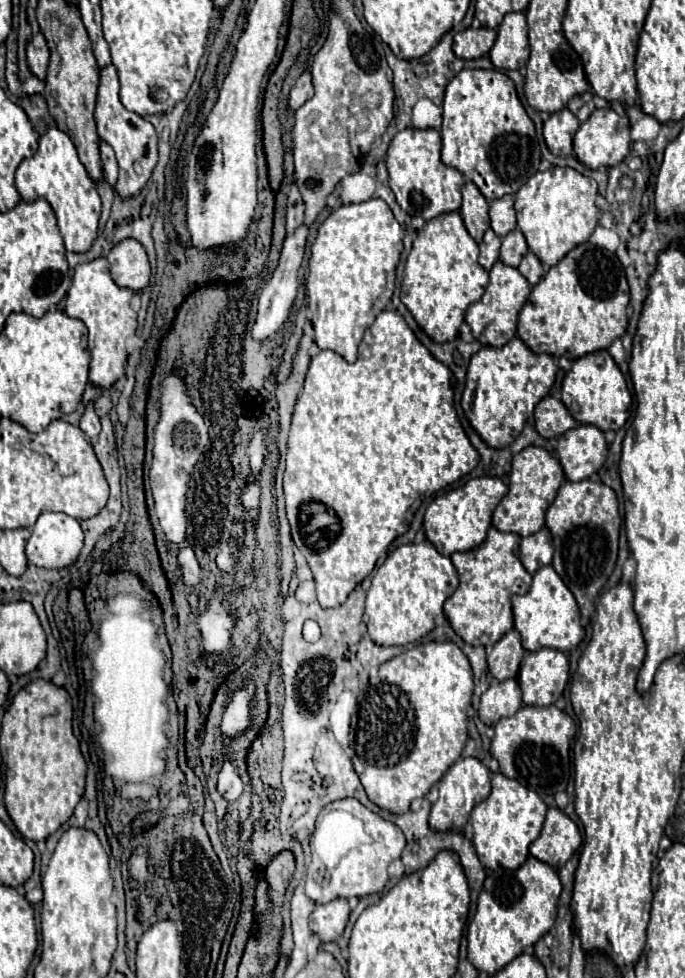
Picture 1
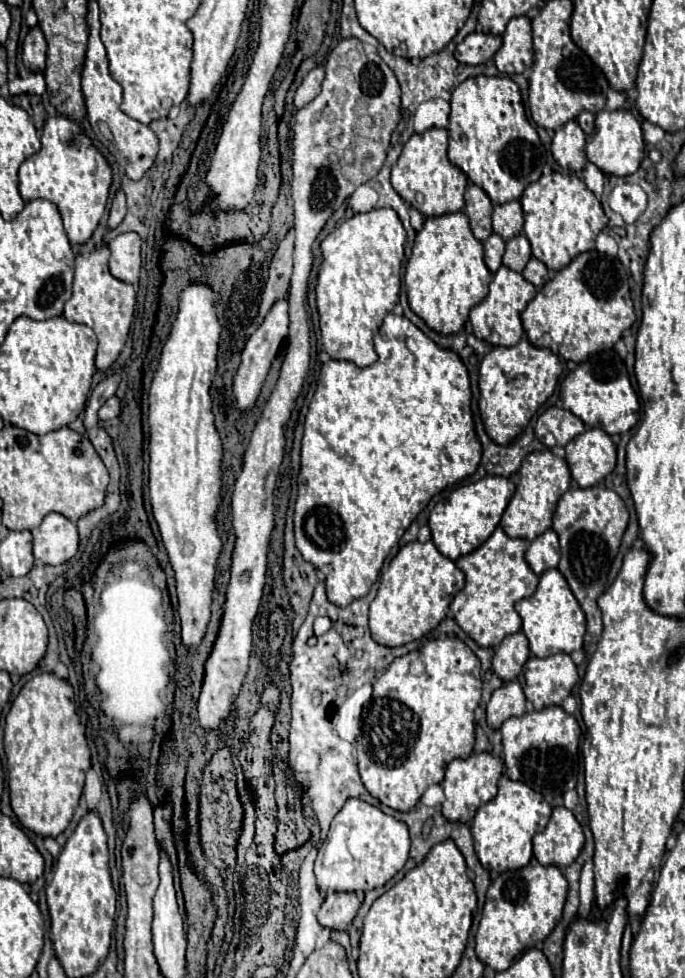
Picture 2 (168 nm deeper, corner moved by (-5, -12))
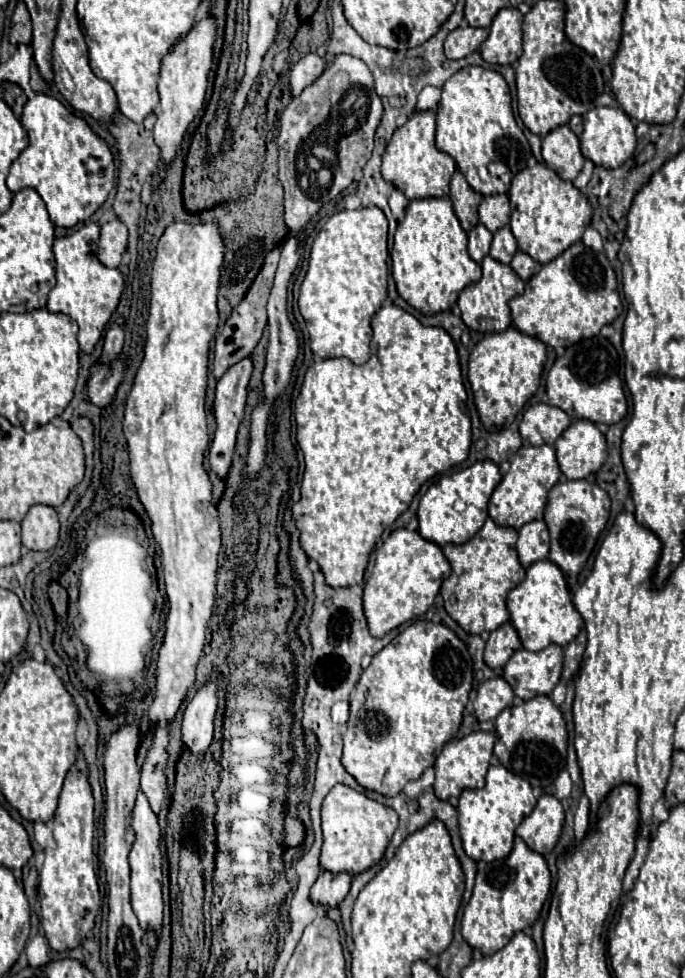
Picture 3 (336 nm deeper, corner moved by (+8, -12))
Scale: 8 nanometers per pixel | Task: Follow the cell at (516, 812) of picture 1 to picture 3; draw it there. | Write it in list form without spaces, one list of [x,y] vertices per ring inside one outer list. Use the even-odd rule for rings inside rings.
[[[503,765],[489,767],[485,787],[475,791],[465,789],[459,797],[459,831],[465,853],[473,861],[491,863],[497,859],[505,859],[513,851],[517,825],[535,809],[535,805],[537,799],[533,797],[531,785],[525,779],[509,773]]]

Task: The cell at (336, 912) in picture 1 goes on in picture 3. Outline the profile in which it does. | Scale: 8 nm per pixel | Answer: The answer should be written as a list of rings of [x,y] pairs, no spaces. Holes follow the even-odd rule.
[[[321,871],[311,889],[311,901],[325,907],[339,907],[347,897],[349,887],[351,887],[351,875],[347,873],[333,875]]]

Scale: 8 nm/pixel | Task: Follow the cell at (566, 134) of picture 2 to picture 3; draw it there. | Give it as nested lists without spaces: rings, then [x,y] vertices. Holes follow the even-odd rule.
[[[559,125],[543,137],[543,159],[549,169],[553,169],[561,179],[573,181],[585,159],[579,151],[579,139],[567,125]]]

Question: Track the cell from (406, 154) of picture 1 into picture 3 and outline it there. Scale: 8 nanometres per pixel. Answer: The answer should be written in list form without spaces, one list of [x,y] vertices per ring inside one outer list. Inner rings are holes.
[[[433,111],[415,113],[413,117],[409,117],[409,121],[403,127],[399,127],[393,133],[391,141],[387,143],[381,175],[395,189],[403,191],[403,195],[409,201],[427,199],[427,197],[447,197],[449,181],[453,173],[455,173],[455,161],[447,153],[441,153],[435,147],[435,113]]]

